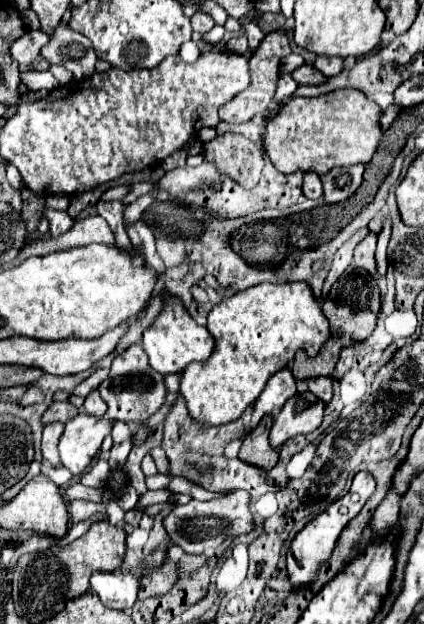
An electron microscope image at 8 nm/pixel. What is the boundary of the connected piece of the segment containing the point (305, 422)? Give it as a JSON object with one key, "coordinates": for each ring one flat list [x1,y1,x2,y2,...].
{"coordinates":[[299,392,291,396,273,420,269,442,277,448,295,434,313,432,323,420,323,410,325,402,319,402,319,398,315,398,311,392]]}

